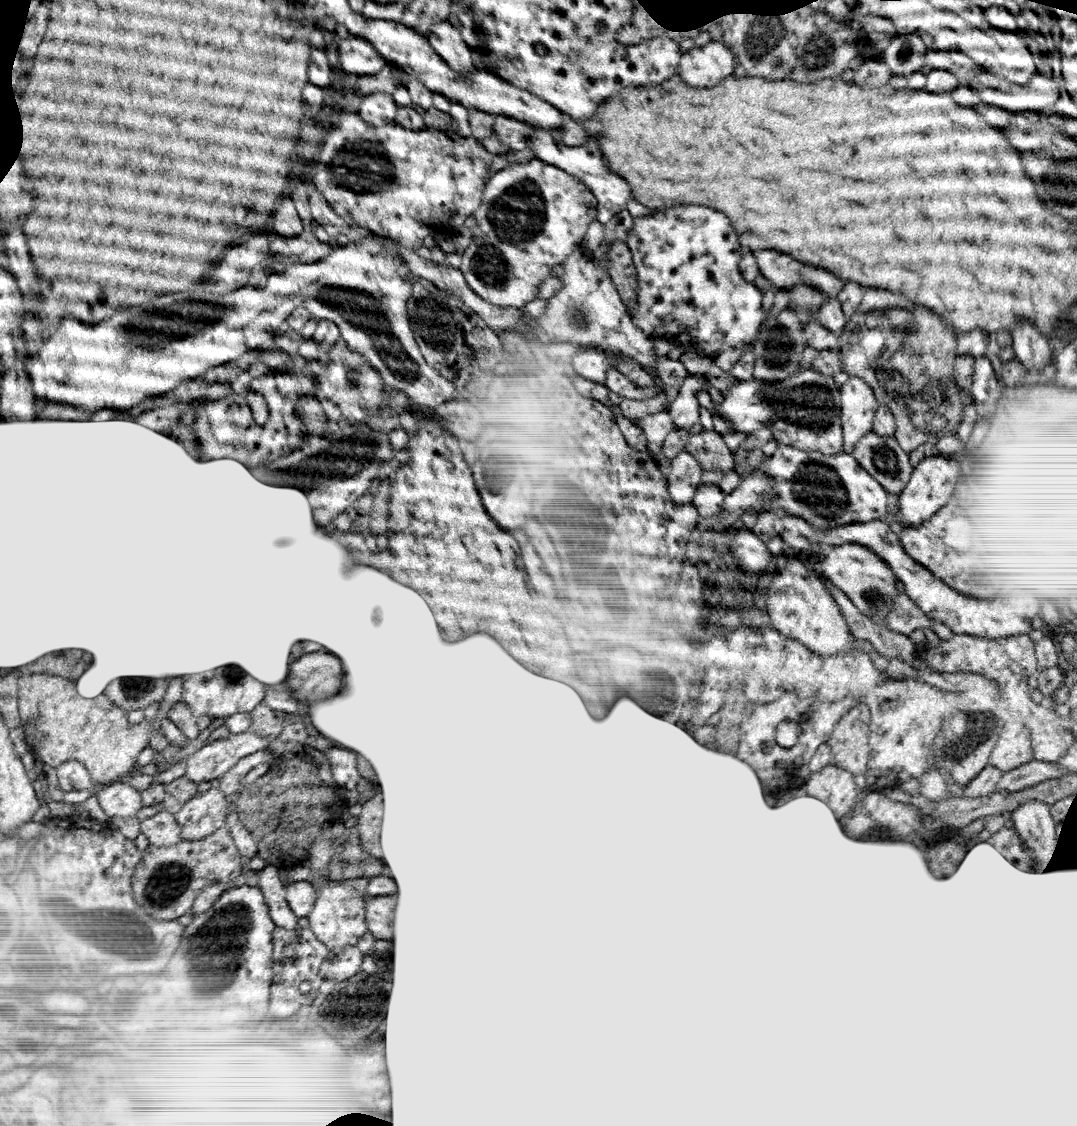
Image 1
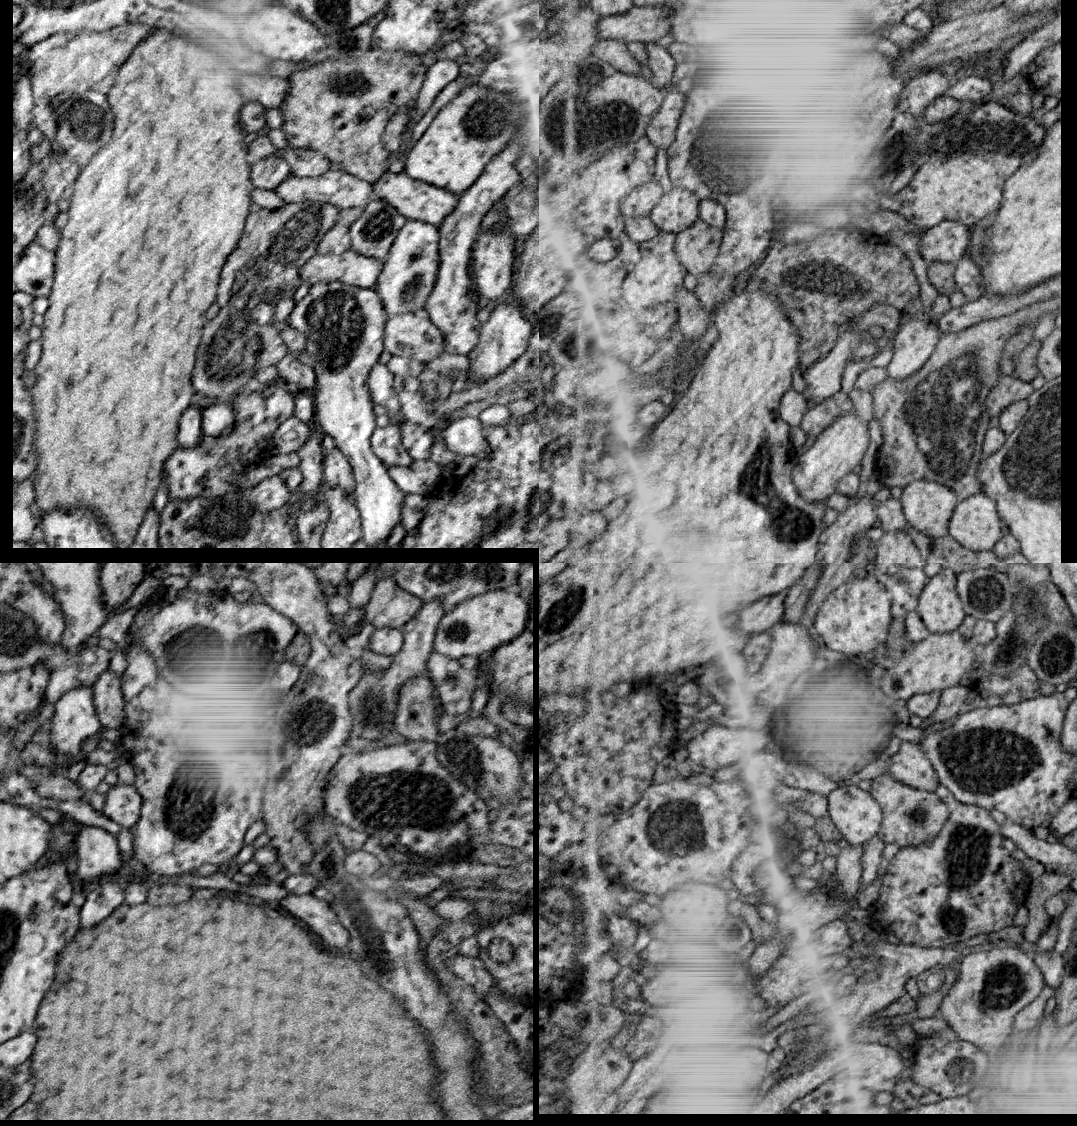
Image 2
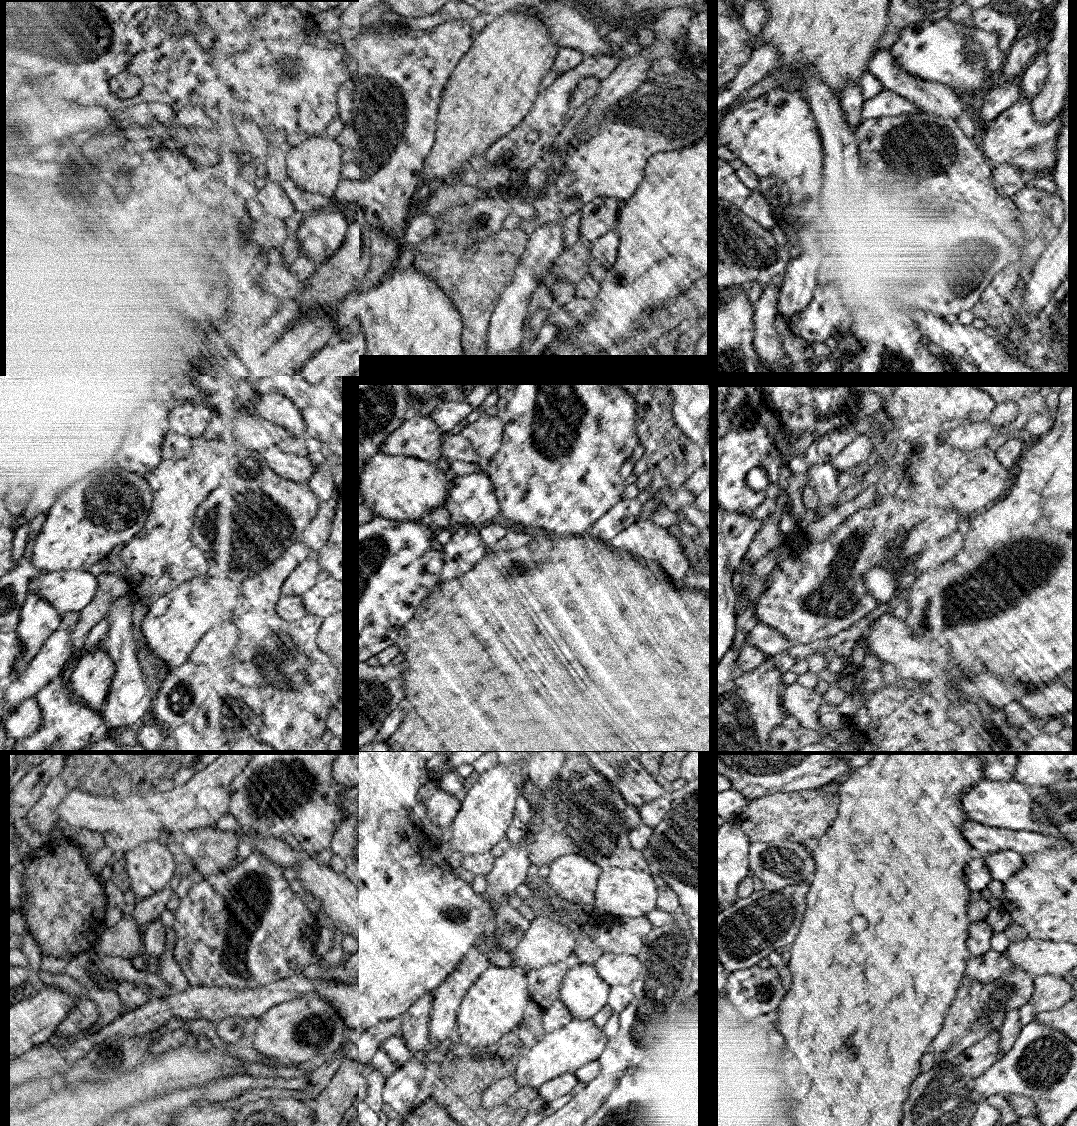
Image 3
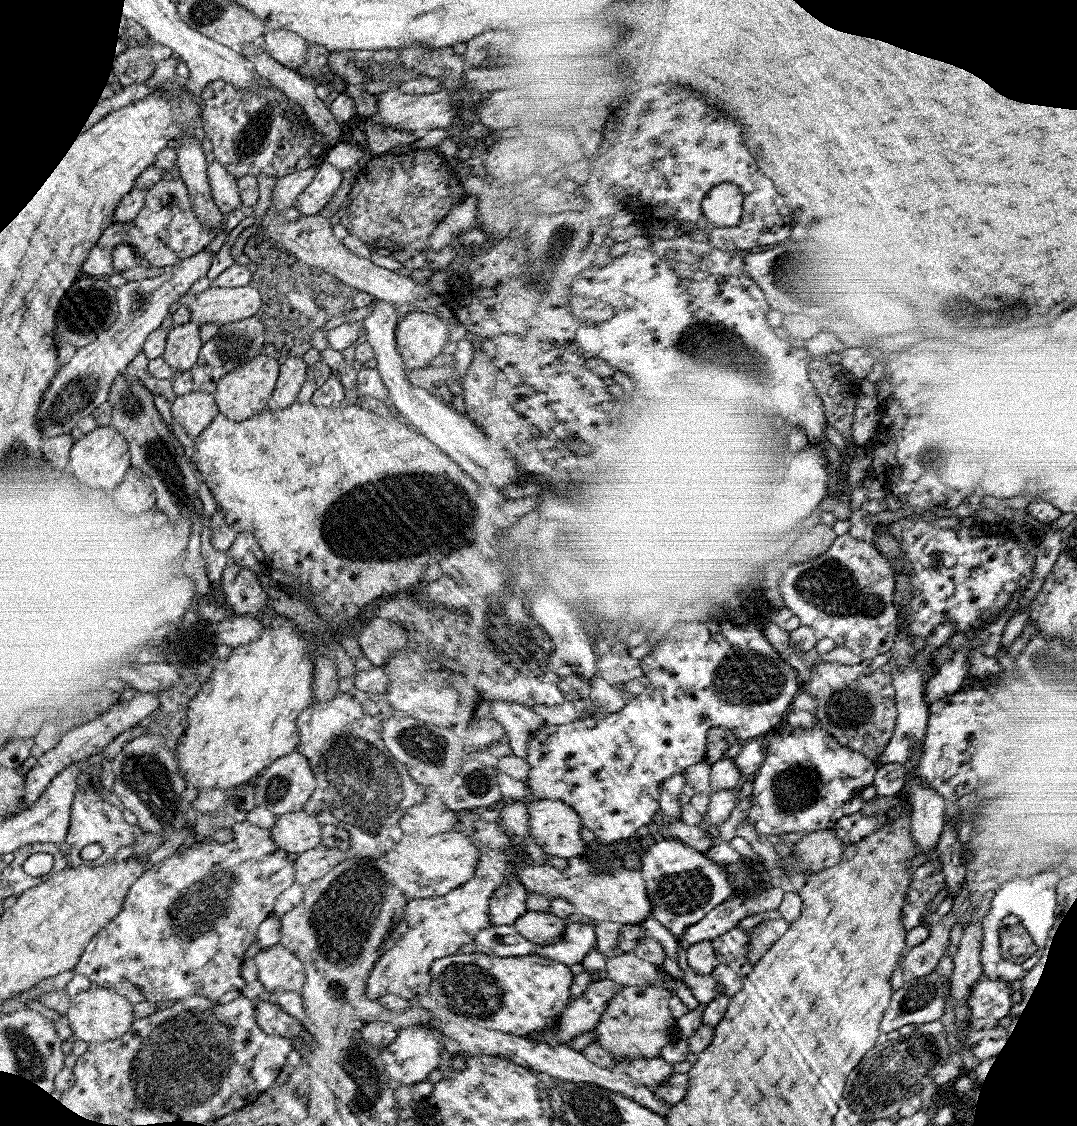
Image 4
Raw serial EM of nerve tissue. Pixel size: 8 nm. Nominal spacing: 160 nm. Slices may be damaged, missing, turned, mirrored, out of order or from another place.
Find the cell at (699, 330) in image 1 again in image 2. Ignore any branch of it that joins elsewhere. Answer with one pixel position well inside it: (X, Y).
(208, 470)

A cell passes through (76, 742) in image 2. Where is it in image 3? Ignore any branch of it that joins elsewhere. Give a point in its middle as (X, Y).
(799, 283)

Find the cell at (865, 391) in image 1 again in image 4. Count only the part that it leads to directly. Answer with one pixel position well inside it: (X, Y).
(598, 890)

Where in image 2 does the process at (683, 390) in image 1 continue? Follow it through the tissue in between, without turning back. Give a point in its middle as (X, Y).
(385, 443)

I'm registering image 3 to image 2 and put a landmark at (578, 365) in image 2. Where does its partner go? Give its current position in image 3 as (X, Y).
(214, 729)

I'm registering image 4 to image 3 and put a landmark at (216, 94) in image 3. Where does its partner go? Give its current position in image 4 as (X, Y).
(582, 247)

